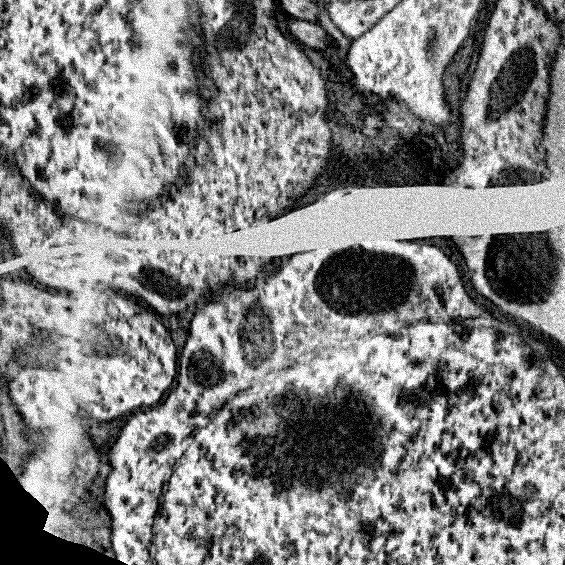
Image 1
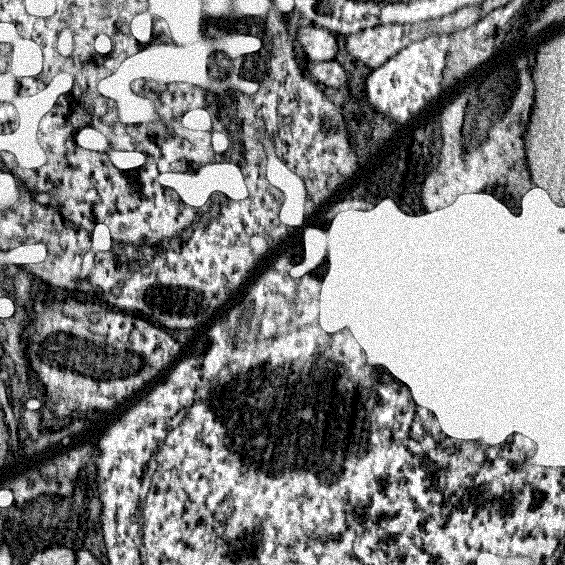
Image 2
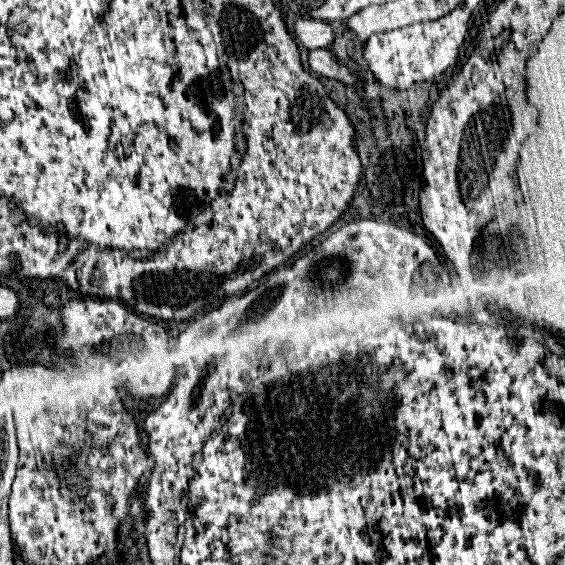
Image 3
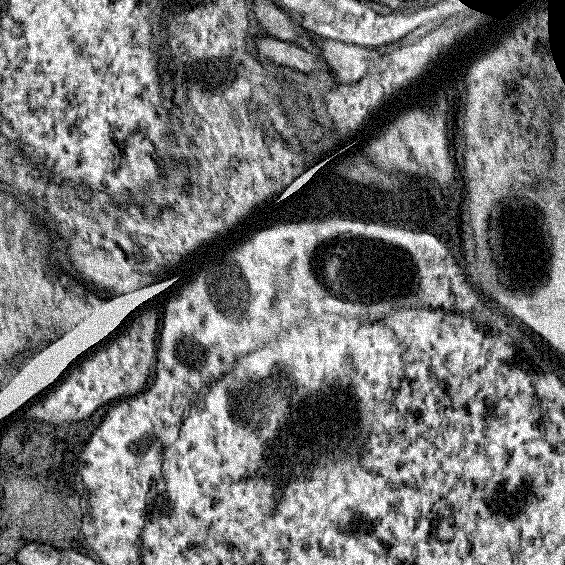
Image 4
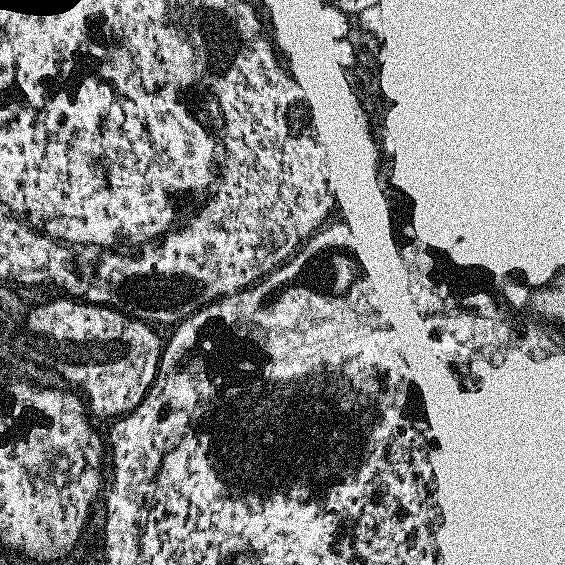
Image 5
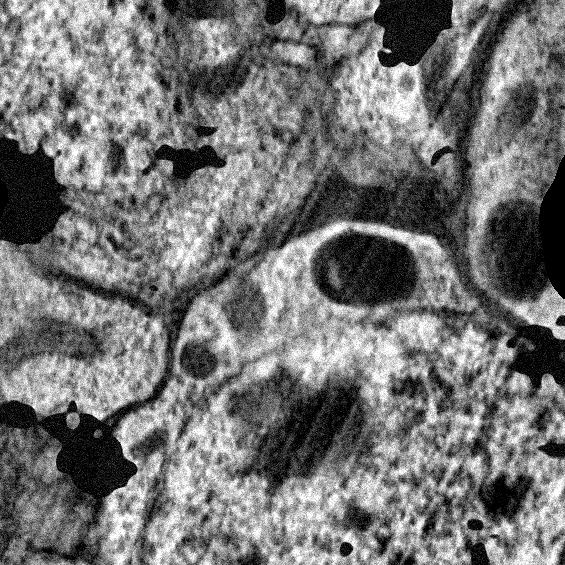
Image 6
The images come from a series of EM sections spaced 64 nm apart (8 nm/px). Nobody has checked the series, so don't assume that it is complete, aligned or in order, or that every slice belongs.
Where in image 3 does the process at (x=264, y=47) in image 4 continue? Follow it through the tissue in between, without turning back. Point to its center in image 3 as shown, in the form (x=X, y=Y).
(x=326, y=66)

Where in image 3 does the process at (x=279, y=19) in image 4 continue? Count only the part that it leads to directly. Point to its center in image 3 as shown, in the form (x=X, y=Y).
(x=313, y=33)

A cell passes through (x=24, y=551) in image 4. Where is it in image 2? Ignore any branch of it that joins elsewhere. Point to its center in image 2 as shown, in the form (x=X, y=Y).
(x=53, y=564)

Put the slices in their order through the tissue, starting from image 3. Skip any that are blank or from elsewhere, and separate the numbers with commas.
3, 5, 2, 1, 6, 4

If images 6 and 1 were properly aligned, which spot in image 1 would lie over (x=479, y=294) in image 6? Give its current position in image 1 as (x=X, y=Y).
(x=484, y=299)

